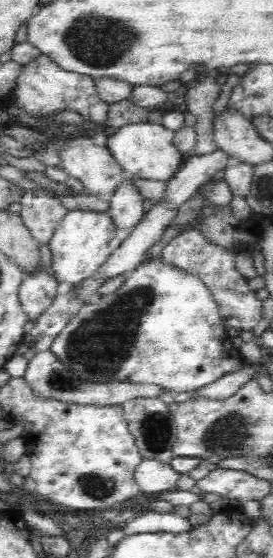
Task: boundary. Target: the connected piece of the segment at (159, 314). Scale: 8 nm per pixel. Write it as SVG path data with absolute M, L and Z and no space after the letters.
M157 257L141 262L125 276L121 287L114 293L100 298L98 303L79 309L77 315L57 335L50 350L73 374L77 374L77 378L89 382L129 380L161 386L163 391L173 395L183 391L191 393L227 373L239 371L245 365L246 360L224 329L224 321L209 288L197 275L167 264L162 257Z

